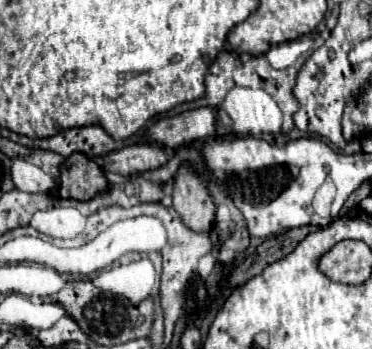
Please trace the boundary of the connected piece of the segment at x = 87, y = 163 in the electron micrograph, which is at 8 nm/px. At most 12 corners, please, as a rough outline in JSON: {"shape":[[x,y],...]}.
{"shape":[[87,154],[63,162],[57,196],[91,200],[107,190],[105,170]]}

